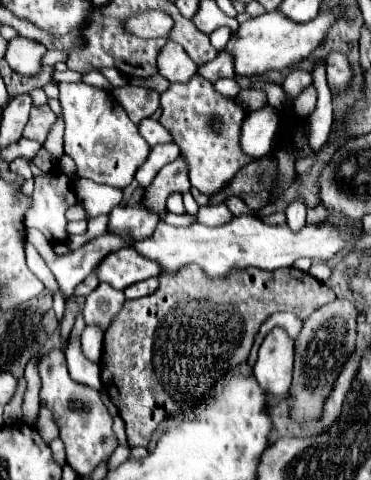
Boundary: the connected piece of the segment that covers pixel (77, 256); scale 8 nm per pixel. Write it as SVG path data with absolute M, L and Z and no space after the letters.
M29 228L27 232L29 232L27 242L31 242L37 248L37 252L43 256L43 260L55 274L63 294L67 296L73 296L75 286L83 282L93 272L97 262L101 262L109 252L131 246L131 242L119 242L119 238L111 238L111 234L103 234L87 242L83 248L59 256L53 250L53 242L49 242L43 234L39 234L39 230Z

